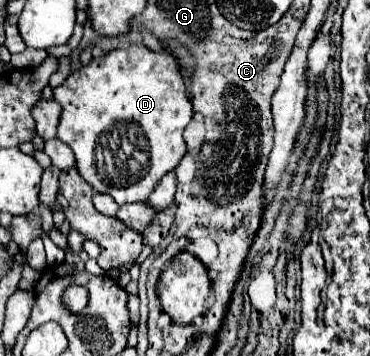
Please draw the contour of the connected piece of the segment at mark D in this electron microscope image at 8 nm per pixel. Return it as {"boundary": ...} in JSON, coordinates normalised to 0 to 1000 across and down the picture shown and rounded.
{"boundary":[[[389,126],[308,138],[270,166],[249,166],[232,188],[195,199],[189,216],[146,250],[146,278],[168,295],[157,390],[200,424],[216,497],[249,520],[254,537],[297,548],[319,576],[400,559],[411,525],[422,525],[503,430],[492,374],[524,312],[481,199],[481,171],[454,143],[416,149]]]}

